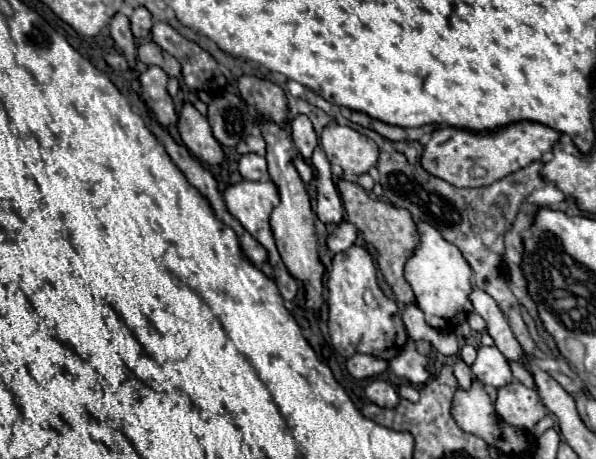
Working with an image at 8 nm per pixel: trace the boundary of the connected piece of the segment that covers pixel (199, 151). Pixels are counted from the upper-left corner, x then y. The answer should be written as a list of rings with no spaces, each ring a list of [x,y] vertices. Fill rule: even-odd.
[[[184,103],[178,115],[178,133],[188,151],[204,165],[218,165],[224,159],[220,143],[216,143],[204,115],[192,103]]]

